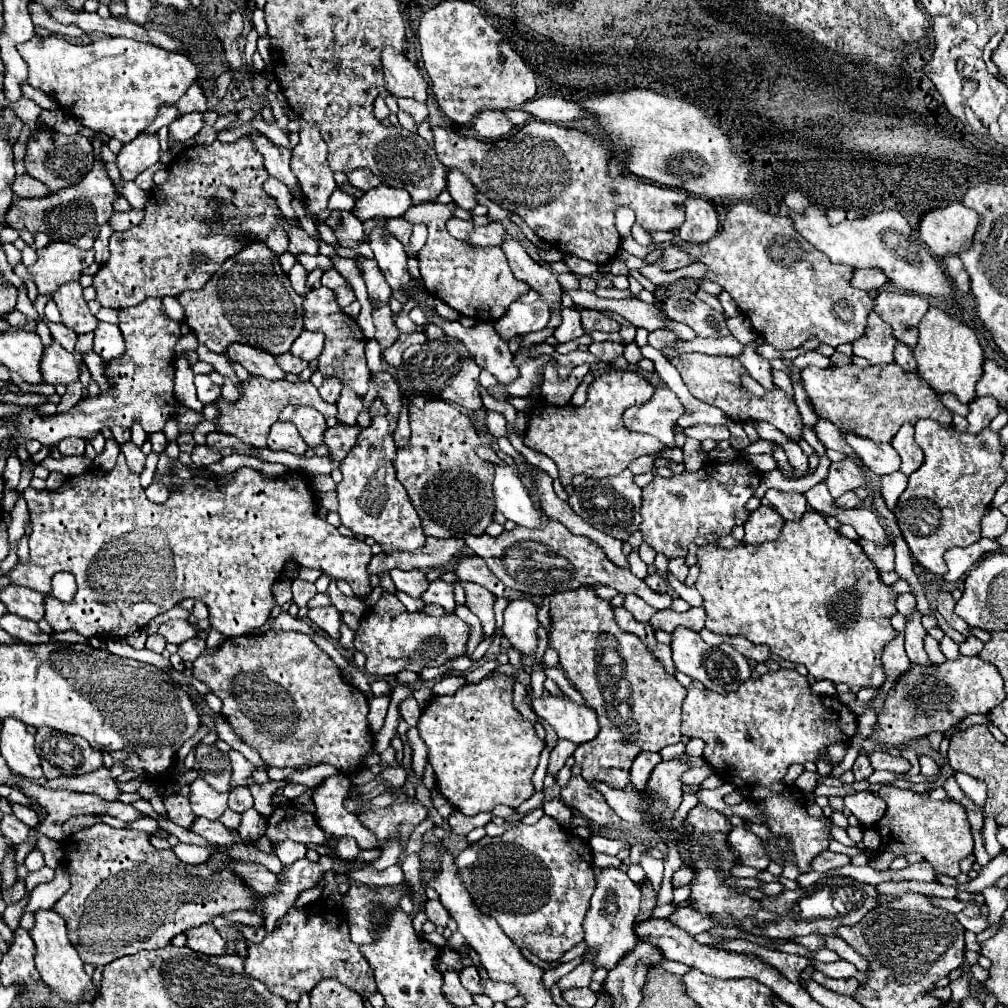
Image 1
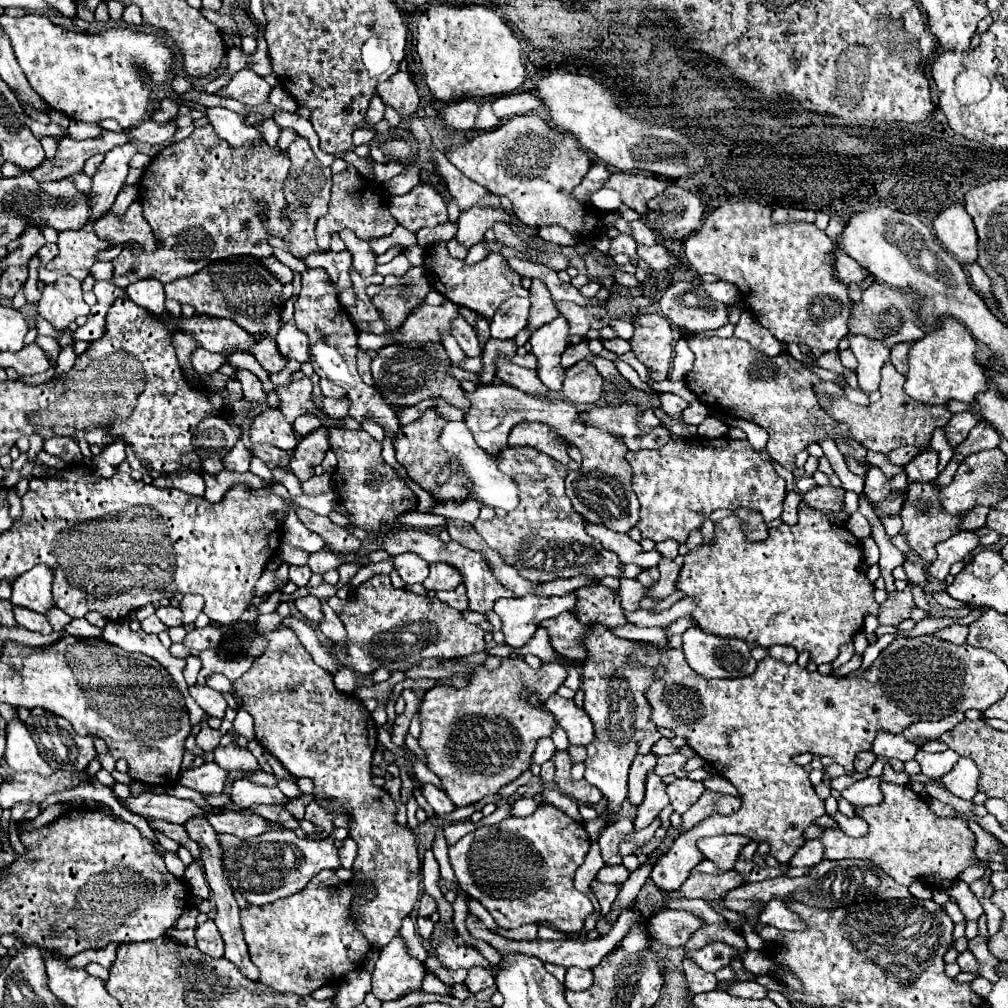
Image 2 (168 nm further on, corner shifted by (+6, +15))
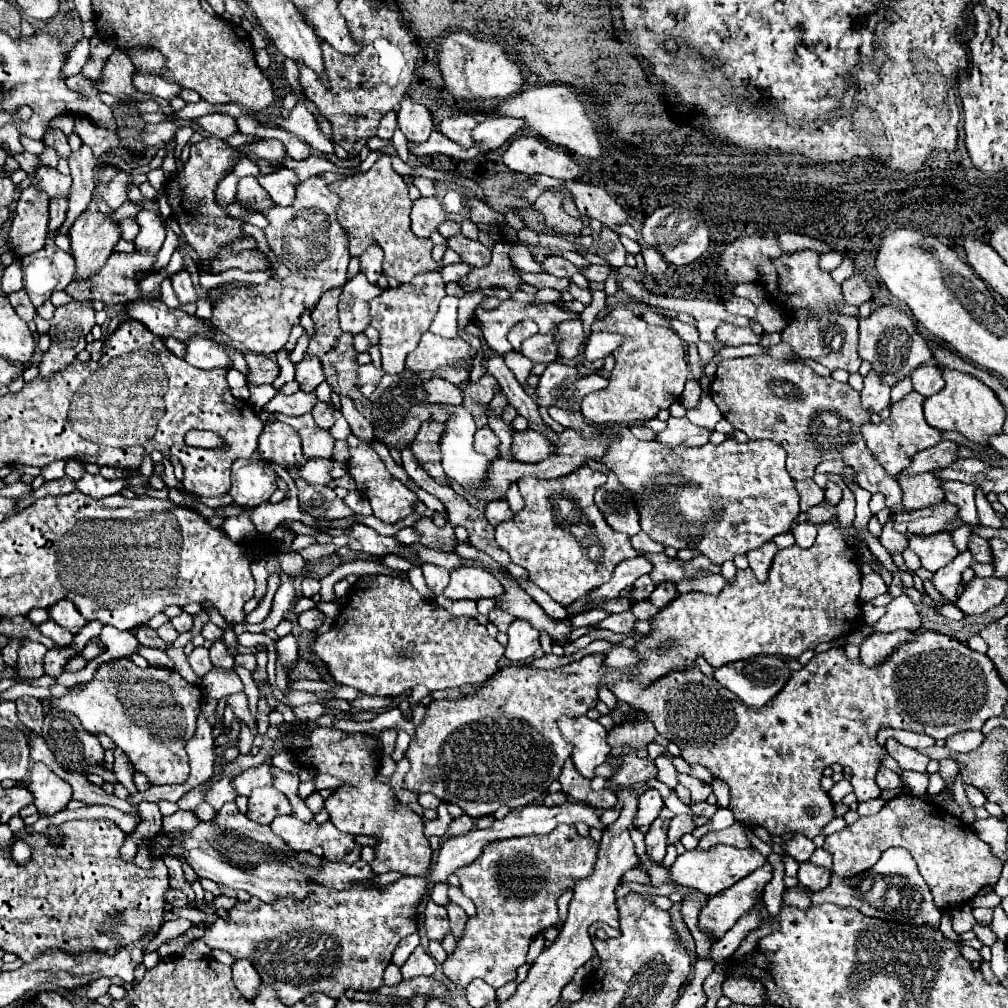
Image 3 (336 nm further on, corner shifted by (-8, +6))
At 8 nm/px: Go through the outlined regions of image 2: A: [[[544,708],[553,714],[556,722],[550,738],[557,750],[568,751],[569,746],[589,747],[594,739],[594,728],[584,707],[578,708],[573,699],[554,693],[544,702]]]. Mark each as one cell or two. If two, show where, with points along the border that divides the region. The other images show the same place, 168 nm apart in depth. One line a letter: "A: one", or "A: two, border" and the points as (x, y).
A: two, border (555, 719), (564, 732), (571, 745)

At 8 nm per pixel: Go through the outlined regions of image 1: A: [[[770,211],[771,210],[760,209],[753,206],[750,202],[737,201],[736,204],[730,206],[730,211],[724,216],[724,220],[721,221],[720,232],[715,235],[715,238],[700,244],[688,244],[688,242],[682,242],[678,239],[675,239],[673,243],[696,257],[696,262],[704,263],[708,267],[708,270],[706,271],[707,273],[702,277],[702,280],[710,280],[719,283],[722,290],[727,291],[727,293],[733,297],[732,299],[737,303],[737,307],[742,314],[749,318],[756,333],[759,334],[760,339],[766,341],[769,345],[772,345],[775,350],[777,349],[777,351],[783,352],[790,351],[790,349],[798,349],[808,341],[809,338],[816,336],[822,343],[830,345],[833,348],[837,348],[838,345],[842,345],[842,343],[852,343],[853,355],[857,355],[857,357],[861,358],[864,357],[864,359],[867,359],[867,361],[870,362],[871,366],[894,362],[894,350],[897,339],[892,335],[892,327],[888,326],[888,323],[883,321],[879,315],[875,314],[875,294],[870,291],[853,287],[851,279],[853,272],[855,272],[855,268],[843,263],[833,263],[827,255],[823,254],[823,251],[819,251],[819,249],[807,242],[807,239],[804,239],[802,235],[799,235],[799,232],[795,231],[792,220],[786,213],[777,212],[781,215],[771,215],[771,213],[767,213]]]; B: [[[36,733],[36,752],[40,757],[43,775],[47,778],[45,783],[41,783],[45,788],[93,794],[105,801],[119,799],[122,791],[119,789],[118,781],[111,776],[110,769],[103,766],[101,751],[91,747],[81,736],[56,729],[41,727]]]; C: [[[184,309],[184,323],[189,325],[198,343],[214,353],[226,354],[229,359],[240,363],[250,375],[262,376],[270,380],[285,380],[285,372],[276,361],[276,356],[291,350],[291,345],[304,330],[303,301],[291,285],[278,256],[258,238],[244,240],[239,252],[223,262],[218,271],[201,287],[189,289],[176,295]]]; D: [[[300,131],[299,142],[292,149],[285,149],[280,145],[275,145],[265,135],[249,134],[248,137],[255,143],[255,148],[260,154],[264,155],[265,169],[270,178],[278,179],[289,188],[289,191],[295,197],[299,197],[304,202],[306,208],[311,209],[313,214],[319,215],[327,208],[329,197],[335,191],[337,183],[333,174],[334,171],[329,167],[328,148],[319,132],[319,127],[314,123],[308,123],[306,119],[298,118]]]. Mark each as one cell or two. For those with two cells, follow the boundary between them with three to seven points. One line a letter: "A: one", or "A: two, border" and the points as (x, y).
A: two, border (873, 309), (866, 317), (863, 332), (852, 343)
B: two, border (102, 766), (89, 773), (59, 775), (47, 780)
C: two, border (226, 353), (226, 350), (232, 344), (241, 342), (266, 350), (275, 356)
D: two, border (291, 151), (289, 166), (297, 179), (304, 201)

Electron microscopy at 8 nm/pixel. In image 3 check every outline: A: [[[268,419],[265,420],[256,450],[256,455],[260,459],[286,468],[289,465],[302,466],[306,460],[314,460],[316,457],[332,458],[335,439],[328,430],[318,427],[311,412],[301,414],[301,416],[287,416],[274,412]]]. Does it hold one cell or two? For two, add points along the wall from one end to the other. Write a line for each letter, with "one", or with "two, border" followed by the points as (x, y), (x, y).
A: two, border (269, 420), (285, 422), (299, 435), (302, 454), (306, 459)

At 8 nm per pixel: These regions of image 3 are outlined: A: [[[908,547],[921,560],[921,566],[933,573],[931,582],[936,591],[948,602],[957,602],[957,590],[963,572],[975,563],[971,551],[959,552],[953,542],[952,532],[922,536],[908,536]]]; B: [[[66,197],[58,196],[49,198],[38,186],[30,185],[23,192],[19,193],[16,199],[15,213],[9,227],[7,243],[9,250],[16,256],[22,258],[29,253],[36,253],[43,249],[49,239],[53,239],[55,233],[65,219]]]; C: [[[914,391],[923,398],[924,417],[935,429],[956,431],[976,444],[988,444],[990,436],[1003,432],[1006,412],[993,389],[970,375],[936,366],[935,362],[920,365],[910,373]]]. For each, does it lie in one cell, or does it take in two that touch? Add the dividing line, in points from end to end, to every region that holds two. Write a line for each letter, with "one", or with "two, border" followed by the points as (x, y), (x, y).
A: two, border (959, 553), (946, 564), (933, 574)
B: two, border (50, 198), (48, 200), (49, 217), (47, 224), (47, 236), (49, 238)
C: two, border (938, 367), (943, 386), (936, 393), (930, 394), (923, 399)

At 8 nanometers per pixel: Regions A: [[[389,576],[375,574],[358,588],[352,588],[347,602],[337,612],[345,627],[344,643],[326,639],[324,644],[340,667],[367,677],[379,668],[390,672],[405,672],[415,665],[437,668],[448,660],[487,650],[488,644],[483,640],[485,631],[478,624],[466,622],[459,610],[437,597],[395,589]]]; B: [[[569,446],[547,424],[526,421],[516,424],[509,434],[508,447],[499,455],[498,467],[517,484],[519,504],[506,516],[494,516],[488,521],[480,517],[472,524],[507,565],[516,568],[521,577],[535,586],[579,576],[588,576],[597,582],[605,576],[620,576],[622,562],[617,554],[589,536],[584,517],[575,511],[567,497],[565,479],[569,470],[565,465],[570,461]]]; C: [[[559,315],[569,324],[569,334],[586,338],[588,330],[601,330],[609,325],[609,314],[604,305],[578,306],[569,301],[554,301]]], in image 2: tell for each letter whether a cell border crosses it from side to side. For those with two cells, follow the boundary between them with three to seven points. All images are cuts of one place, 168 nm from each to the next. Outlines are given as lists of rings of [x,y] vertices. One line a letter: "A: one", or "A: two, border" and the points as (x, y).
A: one
B: two, border (508, 447), (532, 447), (537, 451), (543, 451), (564, 465)
C: one

